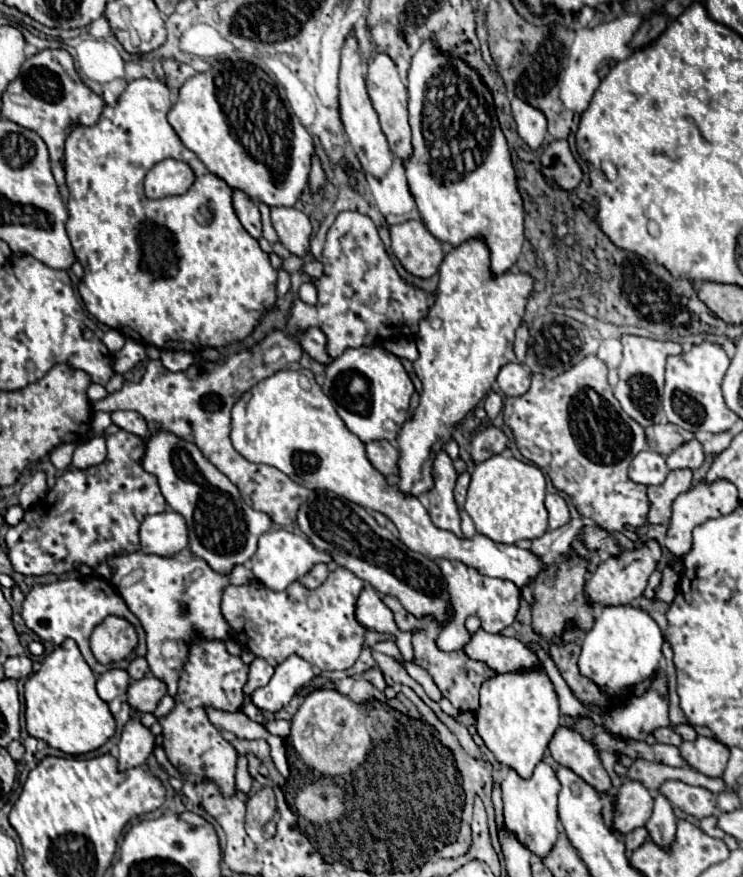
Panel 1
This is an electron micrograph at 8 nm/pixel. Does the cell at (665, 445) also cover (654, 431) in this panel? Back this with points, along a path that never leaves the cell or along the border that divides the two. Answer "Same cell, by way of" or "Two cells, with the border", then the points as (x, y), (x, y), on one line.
Same cell, by way of (660, 437)

